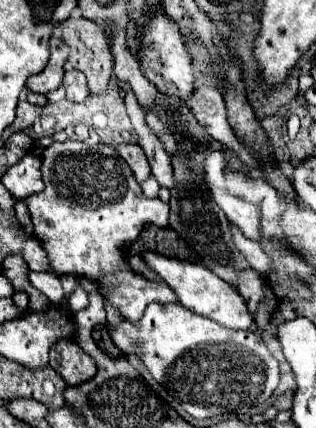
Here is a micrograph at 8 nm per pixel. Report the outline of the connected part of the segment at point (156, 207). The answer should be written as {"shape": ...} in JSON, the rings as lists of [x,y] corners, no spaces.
{"shape":[[[65,140],[65,142],[53,142],[45,152],[41,154],[41,174],[45,182],[45,190],[39,194],[33,194],[25,198],[25,206],[31,212],[31,220],[35,226],[35,238],[41,242],[41,246],[47,252],[49,264],[57,270],[57,274],[75,274],[93,280],[101,288],[107,290],[109,302],[119,308],[119,312],[127,320],[139,320],[151,302],[177,302],[177,296],[173,290],[169,290],[163,282],[149,282],[137,274],[133,274],[127,268],[127,262],[123,258],[123,244],[135,242],[141,234],[145,224],[157,224],[167,226],[169,218],[169,204],[163,204],[159,198],[149,200],[143,196],[141,186],[133,180],[131,168],[121,160],[117,150],[107,144],[87,146],[85,142]]]}

